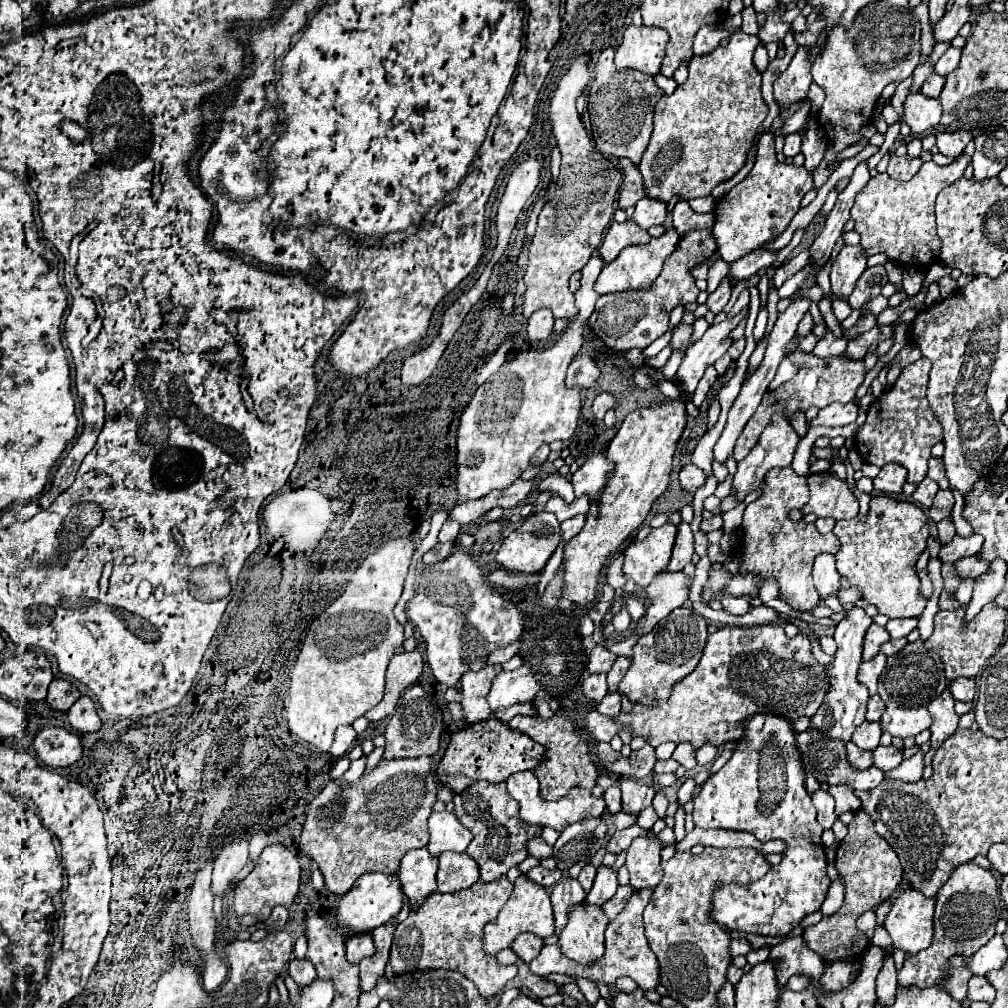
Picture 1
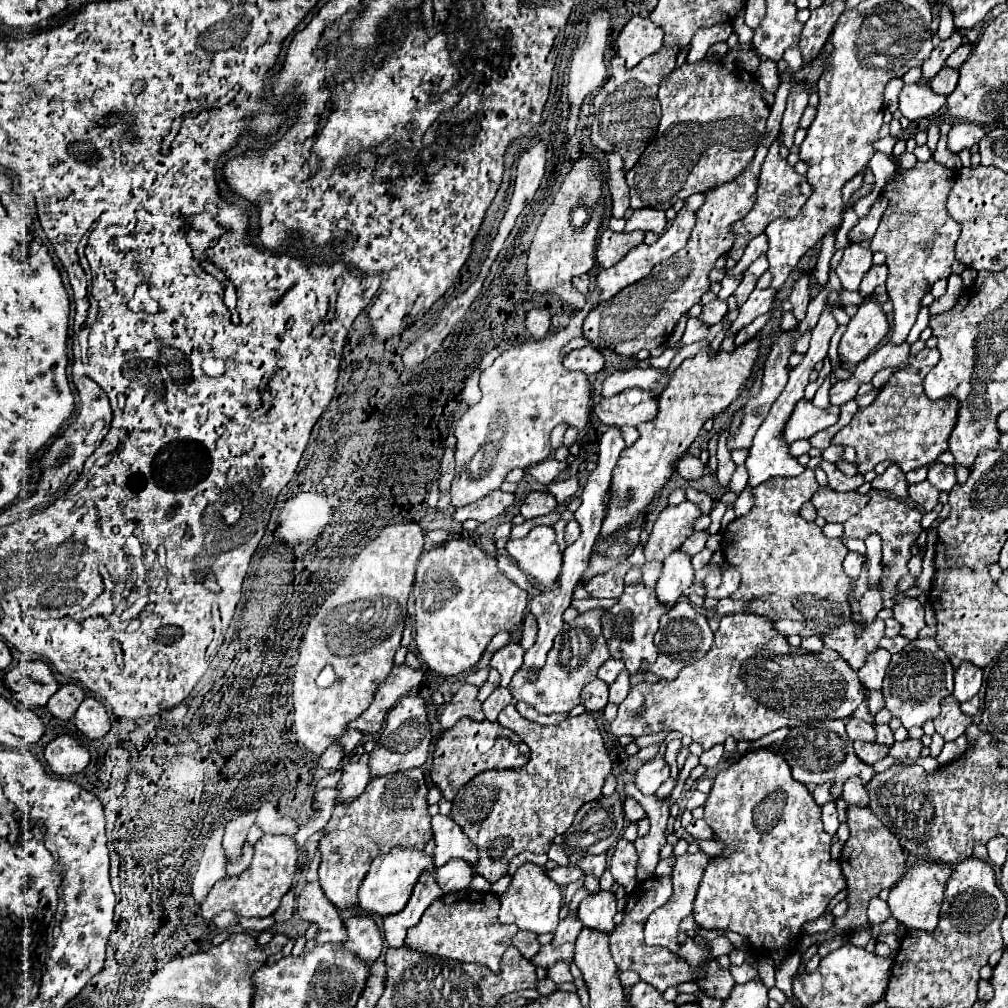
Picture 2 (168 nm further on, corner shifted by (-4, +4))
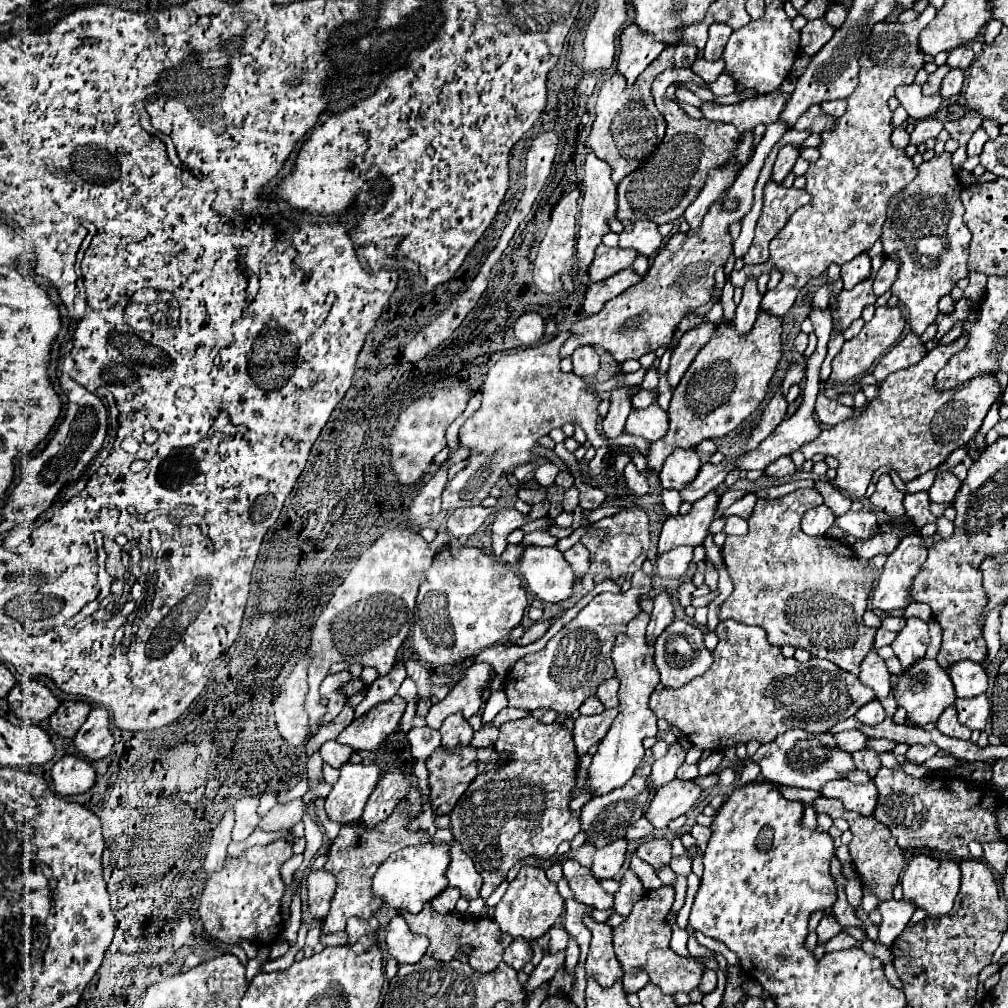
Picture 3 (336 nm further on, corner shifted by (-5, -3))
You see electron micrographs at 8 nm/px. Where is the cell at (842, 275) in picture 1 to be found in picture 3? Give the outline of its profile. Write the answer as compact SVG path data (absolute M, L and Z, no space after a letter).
M864 252L860 256L856 256L854 260L850 260L848 264L842 266L842 282L844 288L852 290L860 280L864 280L870 274L870 256Z

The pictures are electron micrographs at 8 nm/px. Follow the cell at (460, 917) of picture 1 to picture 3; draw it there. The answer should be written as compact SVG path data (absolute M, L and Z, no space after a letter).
M426 904L420 914L410 914L410 912L404 912L404 910L400 910L400 914L408 922L408 926L412 928L412 932L424 934L430 940L428 956L432 956L432 958L436 958L440 962L450 962L456 956L456 952L460 950L462 944L472 946L474 952L468 956L470 958L468 964L476 972L480 972L480 974L492 972L502 962L502 954L504 954L504 950L512 942L512 936L500 932L496 920L490 920L490 918L466 918L466 916L458 916L458 914L440 916L430 904Z

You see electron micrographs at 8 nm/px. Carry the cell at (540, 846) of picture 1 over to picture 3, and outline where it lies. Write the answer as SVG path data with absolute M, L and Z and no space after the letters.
M568 860L568 862L564 862L562 864L562 868L564 868L564 876L570 880L570 878L574 878L574 876L588 876L590 874L590 870L588 868L584 868L584 866L580 866L578 862L574 862L574 860Z

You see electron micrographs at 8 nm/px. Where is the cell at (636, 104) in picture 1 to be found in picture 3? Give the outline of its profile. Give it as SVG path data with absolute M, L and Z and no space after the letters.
M688 44L666 46L664 52L638 76L632 88L626 86L626 80L620 74L614 74L604 80L596 100L596 120L588 136L588 146L600 160L608 160L612 168L612 180L616 184L624 176L634 172L642 164L642 160L648 158L664 138L666 120L662 118L662 114L658 112L652 100L652 94L650 94L652 80L666 68L690 68L696 60L696 54L698 54L698 48Z

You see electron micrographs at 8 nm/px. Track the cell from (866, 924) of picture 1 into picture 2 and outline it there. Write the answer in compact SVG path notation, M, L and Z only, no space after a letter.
M879 897L871 899L869 901L869 907L867 907L867 917L869 917L869 923L875 925L875 923L883 923L891 917L891 911L887 909L887 903L881 901Z

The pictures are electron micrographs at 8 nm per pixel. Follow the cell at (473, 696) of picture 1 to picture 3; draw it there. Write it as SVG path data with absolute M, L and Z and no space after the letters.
M456 712L456 714L450 714L450 716L442 722L440 734L442 734L442 746L444 746L446 750L454 750L456 746L468 746L470 740L472 740L474 730L472 730L470 724L462 718L462 714Z

